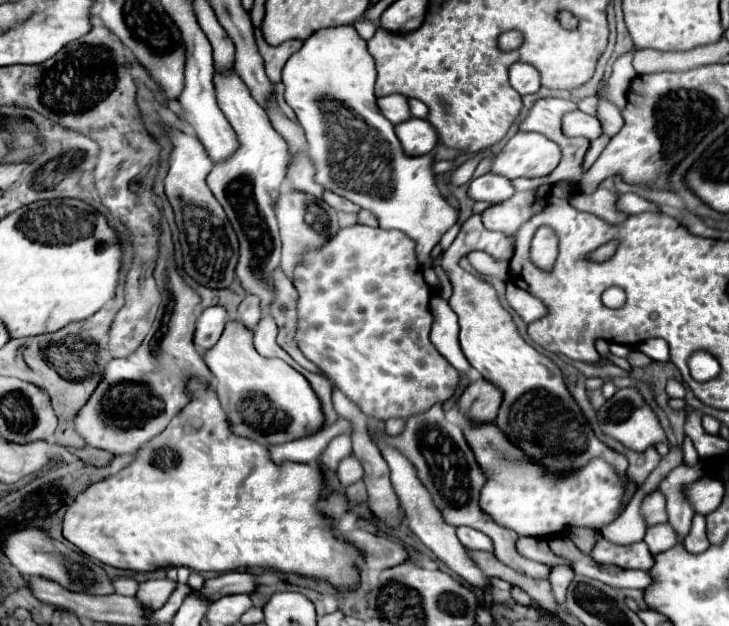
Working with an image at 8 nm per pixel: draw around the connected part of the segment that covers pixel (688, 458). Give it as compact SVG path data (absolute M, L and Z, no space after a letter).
M685 437L684 441L681 445L681 449L683 452L683 459L684 463L689 466L694 466L696 465L700 458L698 456L698 453L693 445L693 442L689 437Z

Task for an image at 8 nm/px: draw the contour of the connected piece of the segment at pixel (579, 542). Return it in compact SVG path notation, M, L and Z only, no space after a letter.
M571 529L571 531L567 533L567 537L571 537L571 541L573 541L579 549L583 549L583 553L591 553L591 549L593 549L599 533L597 533L595 529Z

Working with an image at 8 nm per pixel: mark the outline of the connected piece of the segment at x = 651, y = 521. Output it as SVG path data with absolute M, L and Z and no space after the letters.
M655 491L655 493L651 493L645 499L641 511L647 517L647 525L657 525L657 523L667 522L668 517L665 511L665 505L666 499L664 495L661 495L661 491Z

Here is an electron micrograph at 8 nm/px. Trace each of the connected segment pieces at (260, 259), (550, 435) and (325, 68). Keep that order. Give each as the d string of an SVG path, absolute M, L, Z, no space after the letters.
M235 71L227 75L215 73L213 83L217 91L217 103L225 113L225 117L229 119L231 127L235 129L241 147L231 159L227 159L225 163L217 163L213 167L211 175L207 177L207 185L221 203L221 207L225 209L229 223L233 225L239 237L239 261L235 267L235 275L241 281L245 293L259 297L261 313L265 313L275 297L271 275L279 267L279 257L281 257L281 239L275 217L275 203L287 173L289 147L285 145L285 139L273 129L265 109L257 105L257 101L253 101L247 85Z
M477 213L461 225L461 231L455 237L455 241L441 255L441 267L447 271L449 281L453 285L449 307L459 317L459 341L463 355L467 357L471 367L475 367L487 381L495 383L503 391L503 403L497 415L497 425L517 447L527 451L537 463L541 463L545 469L553 473L569 473L585 467L593 457L603 455L603 459L623 475L627 471L625 455L609 449L595 437L581 407L571 397L563 381L561 369L549 357L541 355L539 351L533 351L533 347L519 335L511 315L501 307L495 289L487 281L471 273L465 273L457 265L459 259L473 249L485 249L487 253L495 255L495 259L509 259L513 255L513 243L513 235L507 237L501 231L487 233L481 225L481 215Z
M353 25L327 27L313 33L303 47L293 53L283 69L285 99L297 113L297 121L305 129L309 141L309 157L315 167L315 181L327 191L333 191L349 201L357 203L361 209L371 211L381 229L397 229L415 241L415 253L423 267L431 265L431 249L439 239L459 221L459 209L455 209L437 189L431 155L409 157L395 135L395 125L381 115L377 97L373 93L375 85L375 61L367 51L367 43L359 37Z

